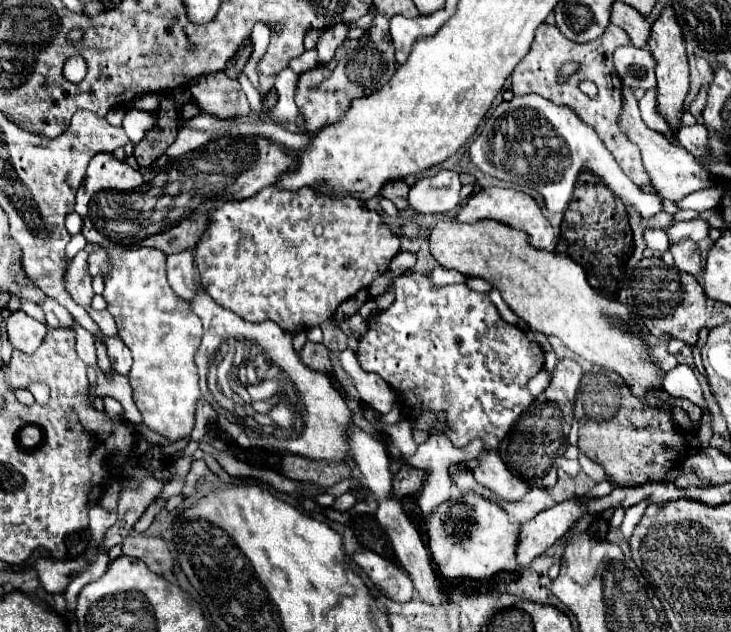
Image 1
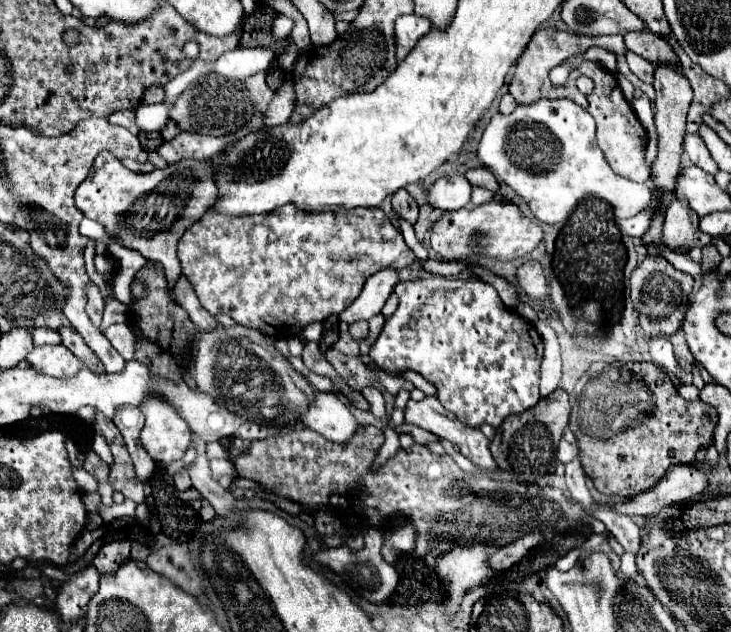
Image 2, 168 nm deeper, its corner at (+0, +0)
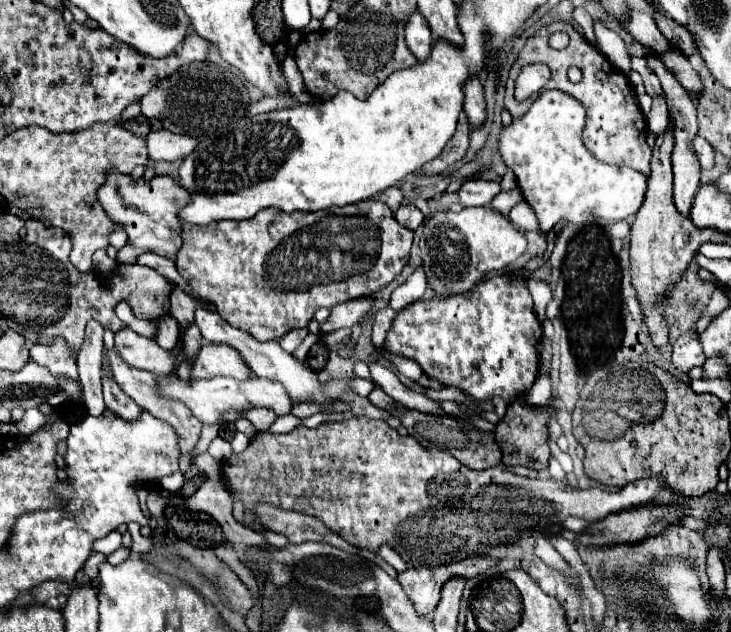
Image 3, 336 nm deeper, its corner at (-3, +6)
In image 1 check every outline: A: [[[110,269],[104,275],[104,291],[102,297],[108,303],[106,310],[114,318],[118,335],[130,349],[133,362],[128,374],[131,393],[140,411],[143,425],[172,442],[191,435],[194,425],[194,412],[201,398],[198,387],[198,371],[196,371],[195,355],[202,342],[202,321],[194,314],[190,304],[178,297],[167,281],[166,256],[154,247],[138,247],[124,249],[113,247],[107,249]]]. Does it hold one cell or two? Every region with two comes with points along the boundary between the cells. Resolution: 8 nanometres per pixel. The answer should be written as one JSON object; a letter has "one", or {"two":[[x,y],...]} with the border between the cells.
{"A":"one"}

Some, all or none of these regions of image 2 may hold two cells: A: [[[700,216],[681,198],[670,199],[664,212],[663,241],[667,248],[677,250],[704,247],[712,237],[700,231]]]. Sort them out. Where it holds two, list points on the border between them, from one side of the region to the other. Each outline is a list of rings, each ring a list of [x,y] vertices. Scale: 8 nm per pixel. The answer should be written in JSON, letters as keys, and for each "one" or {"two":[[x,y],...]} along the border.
{"A":"one"}

